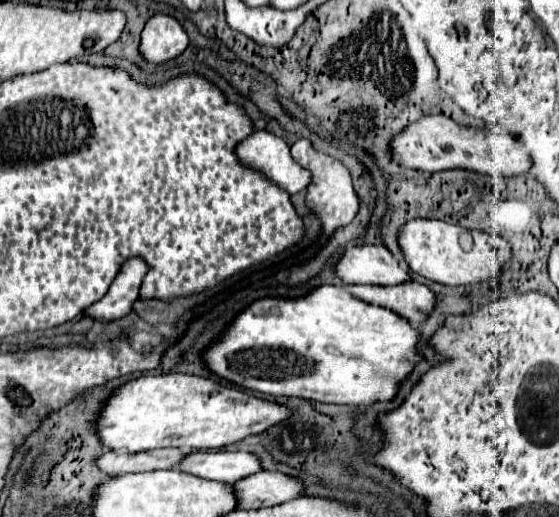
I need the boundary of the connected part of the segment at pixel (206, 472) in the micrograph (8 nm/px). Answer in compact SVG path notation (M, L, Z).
M229 450L189 452L181 458L175 470L193 474L197 478L233 484L235 480L259 472L261 464L259 458L249 452L229 452Z

